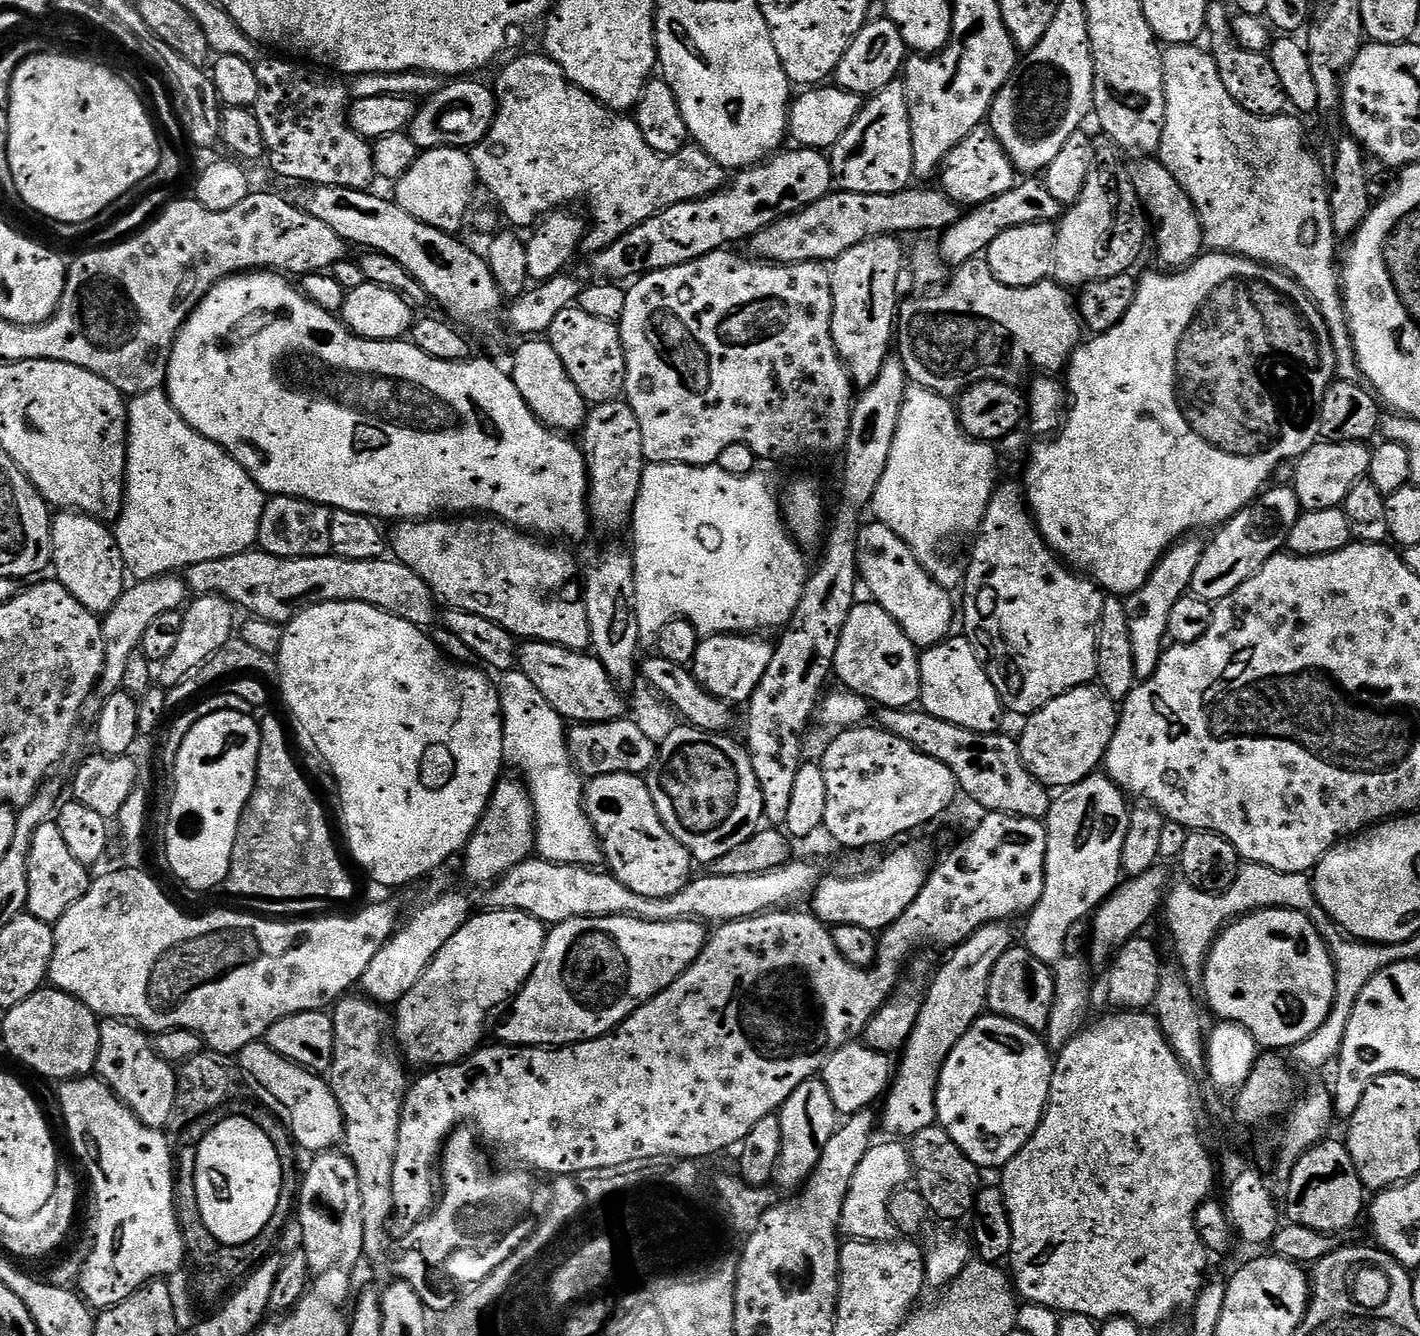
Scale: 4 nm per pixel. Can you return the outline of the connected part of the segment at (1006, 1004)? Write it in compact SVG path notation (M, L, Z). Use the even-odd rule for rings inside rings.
M1014 946L1002 958L998 958L998 966L994 966L994 974L990 974L990 990L988 991L988 1008L995 1015L1005 1016L1007 1020L1018 1022L1037 1034L1048 1031L1052 1023L1052 1010L1056 1007L1056 977L1049 968L1023 946Z

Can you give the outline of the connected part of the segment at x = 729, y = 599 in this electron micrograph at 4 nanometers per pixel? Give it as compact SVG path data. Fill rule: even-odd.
M645 463L642 474L642 486L638 490L638 498L632 507L630 533L636 543L636 552L631 553L632 567L636 570L636 613L638 614L638 630L640 642L644 646L655 645L662 626L671 620L689 620L701 637L726 636L729 634L760 634L763 628L783 629L790 621L794 610L800 604L804 588L808 584L810 567L804 561L805 553L799 544L792 538L791 531L786 523L782 504L776 501L768 480L761 474L738 476L726 474L726 470L715 466L690 466L689 464L649 464Z

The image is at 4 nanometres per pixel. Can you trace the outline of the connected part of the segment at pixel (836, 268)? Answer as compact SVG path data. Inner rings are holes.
M875 236L842 254L831 265L832 273L832 337L857 389L869 388L882 374L882 362L894 348L894 333L898 328L898 299L896 287L900 284L900 267L904 264L904 248L894 236Z

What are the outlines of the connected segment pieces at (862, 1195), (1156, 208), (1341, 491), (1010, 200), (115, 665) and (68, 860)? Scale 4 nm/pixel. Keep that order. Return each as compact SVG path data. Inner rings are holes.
M888 1142L892 1144L873 1143L869 1148L866 1158L862 1158L862 1162L858 1166L858 1170L854 1170L854 1178L850 1182L850 1190L846 1194L846 1202L842 1210L842 1218L840 1223L843 1231L849 1237L857 1240L879 1240L887 1242L897 1235L898 1229L893 1224L890 1214L888 1213L888 1203L890 1198L897 1190L905 1187L913 1179L912 1156L907 1147L902 1146L900 1142Z
M1144 158L1139 162L1141 164L1132 172L1132 185L1140 199L1140 207L1146 213L1154 240L1156 236L1156 250L1160 254L1160 260L1165 264L1165 269L1183 270L1195 263L1205 251L1203 222L1199 220L1195 204L1187 196L1186 190L1159 159Z
M1321 439L1314 446L1310 446L1310 450L1306 450L1306 454L1302 454L1299 460L1295 461L1290 481L1290 487L1298 494L1301 509L1305 512L1313 512L1314 510L1330 510L1341 507L1346 494L1350 494L1350 490L1354 490L1358 481L1367 477L1371 458L1372 448L1367 443L1334 442L1333 440Z
M1021 179L1010 190L1006 190L1006 194L998 194L998 198L990 198L990 202L975 205L961 215L957 224L944 229L939 237L939 255L945 265L959 266L987 253L990 242L994 242L994 238L998 238L1002 230L1027 224L1050 224L1059 221L1065 211L1065 205L1060 204L1058 198L1052 197L1050 190L1046 190L1046 186L1039 179Z
M176 574L155 576L153 580L136 580L125 587L118 602L114 602L112 609L102 616L106 662L102 666L102 674L98 681L98 692L101 697L110 696L113 692L123 689L130 654L139 649L150 622L154 622L154 618L158 618L161 614L181 611L189 596L188 585Z
M55 819L47 820L38 830L34 830L34 842L28 855L28 906L27 915L38 918L42 922L55 925L57 920L86 894L90 883L89 869L73 852L67 848L62 838L62 830L58 830Z

